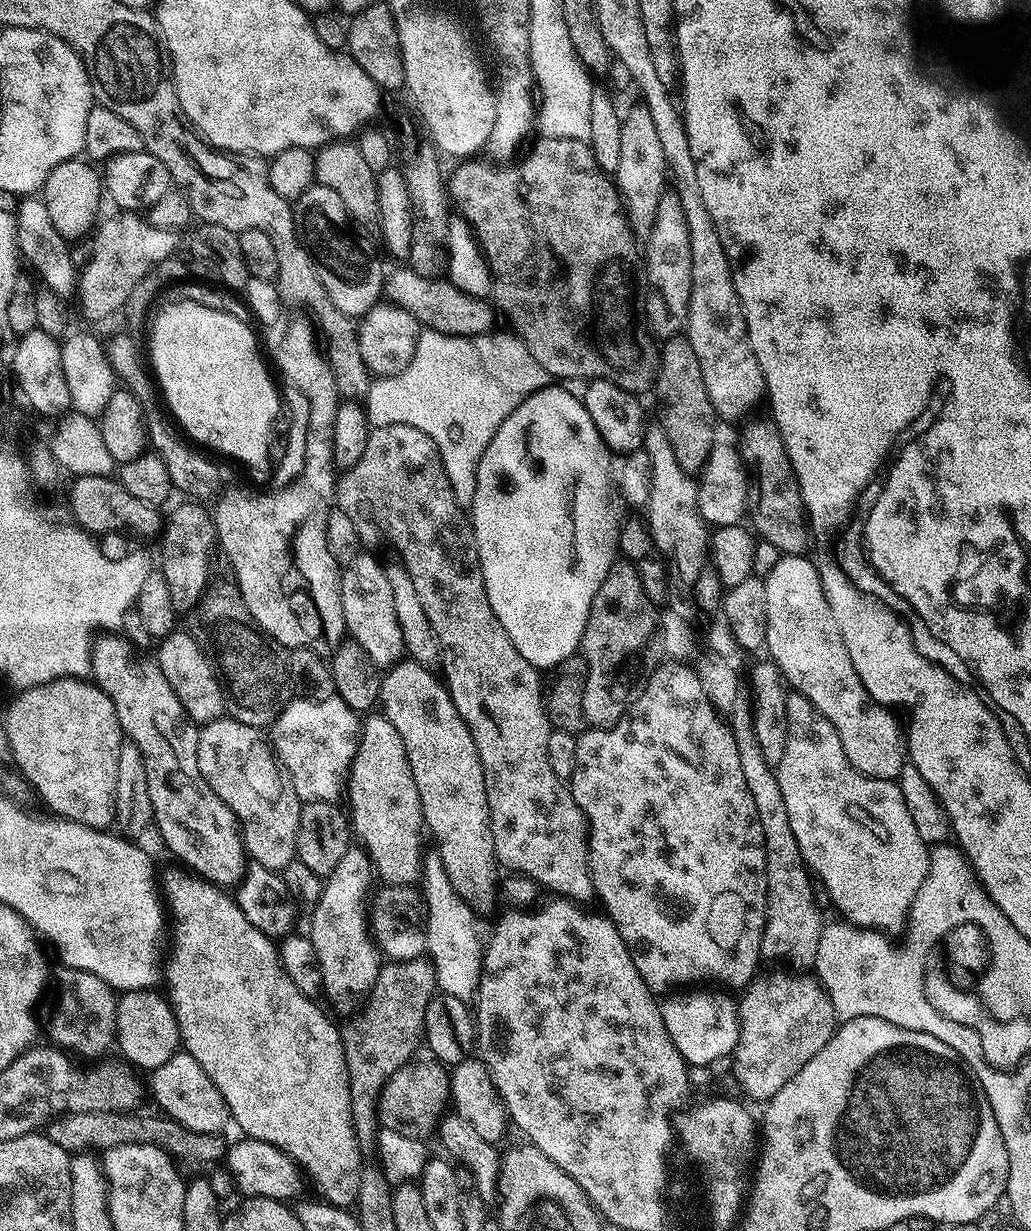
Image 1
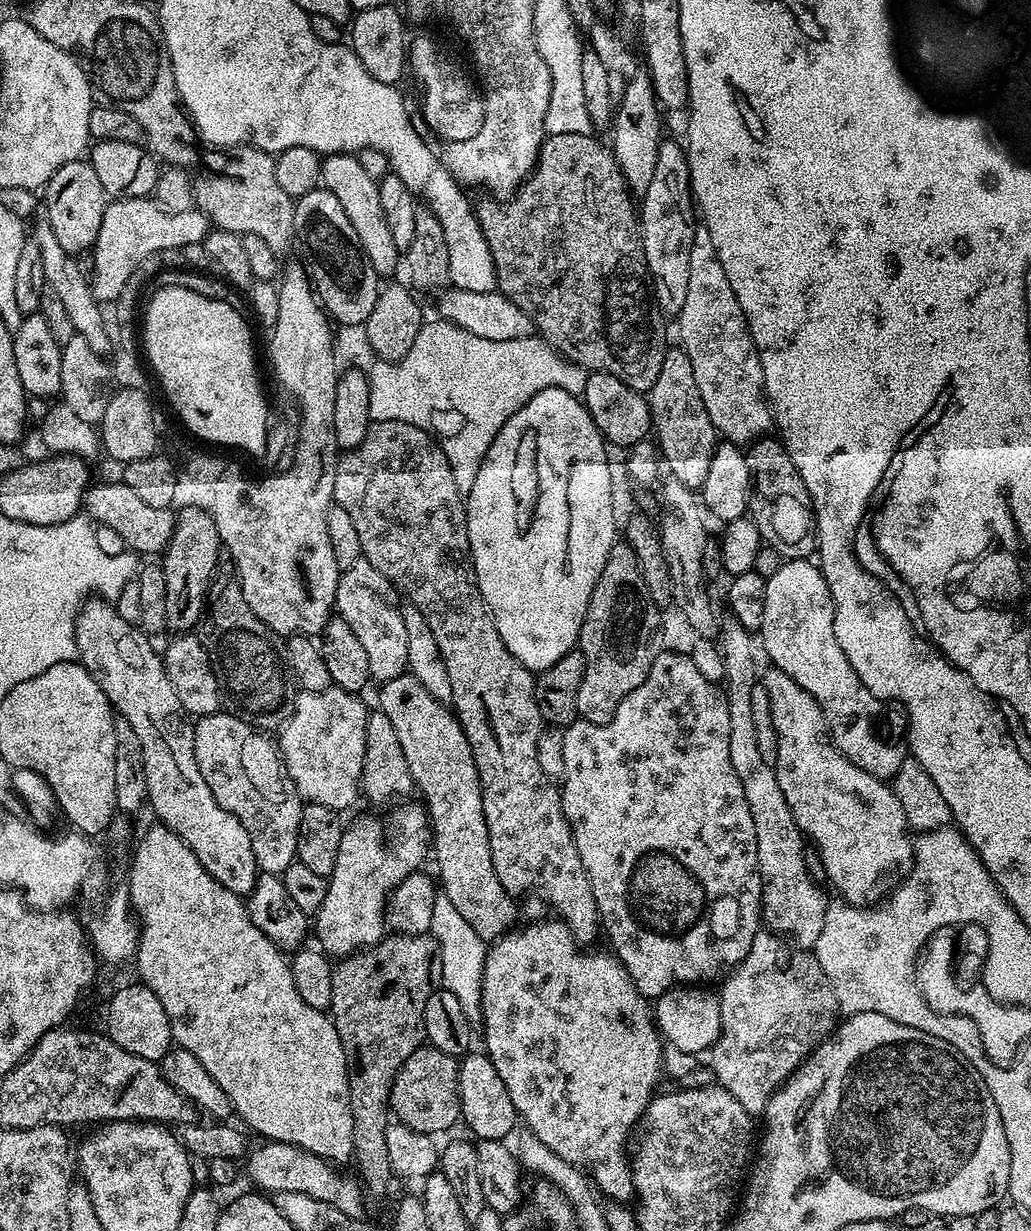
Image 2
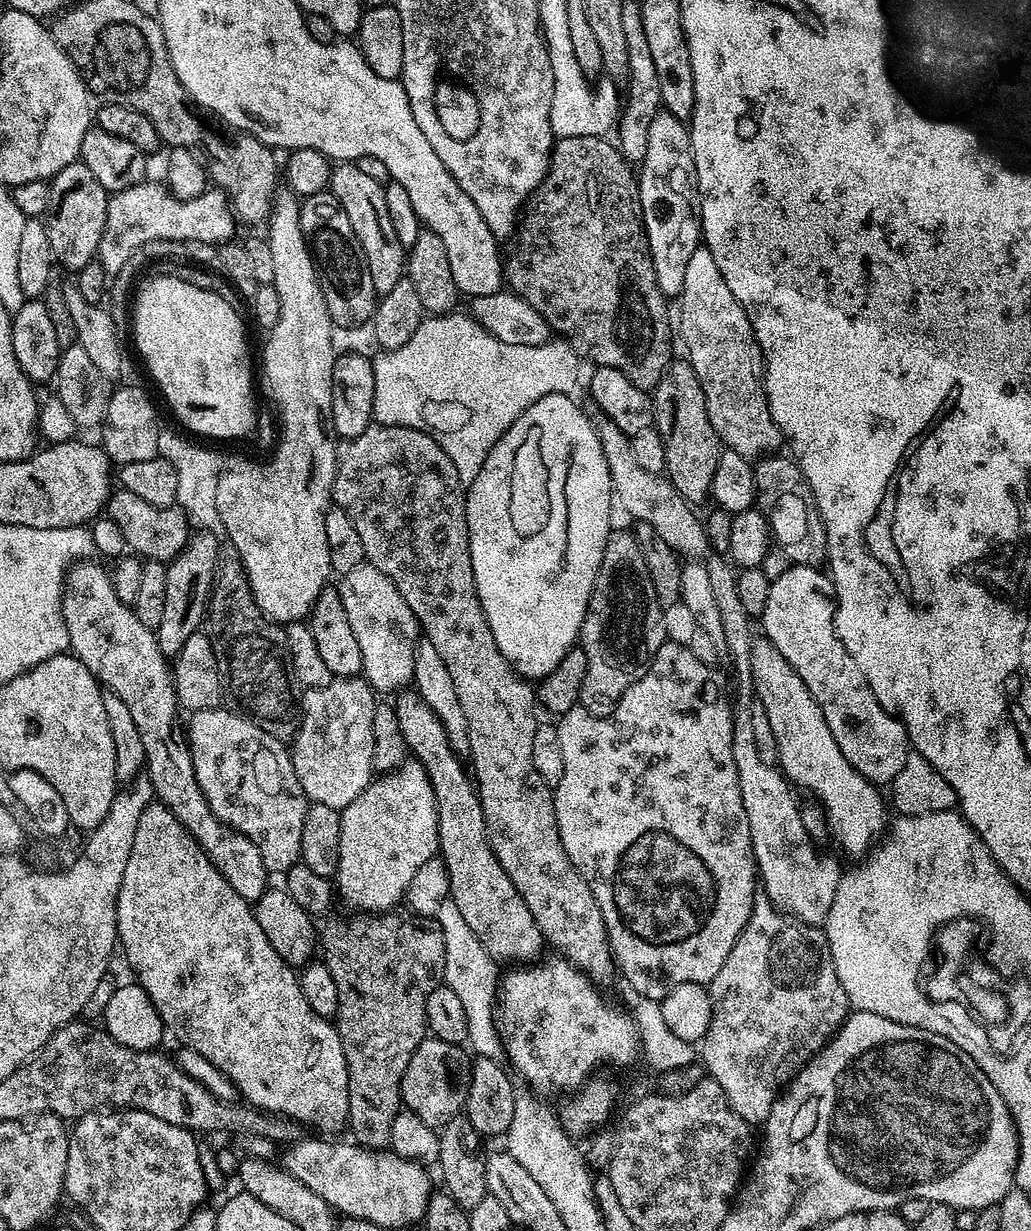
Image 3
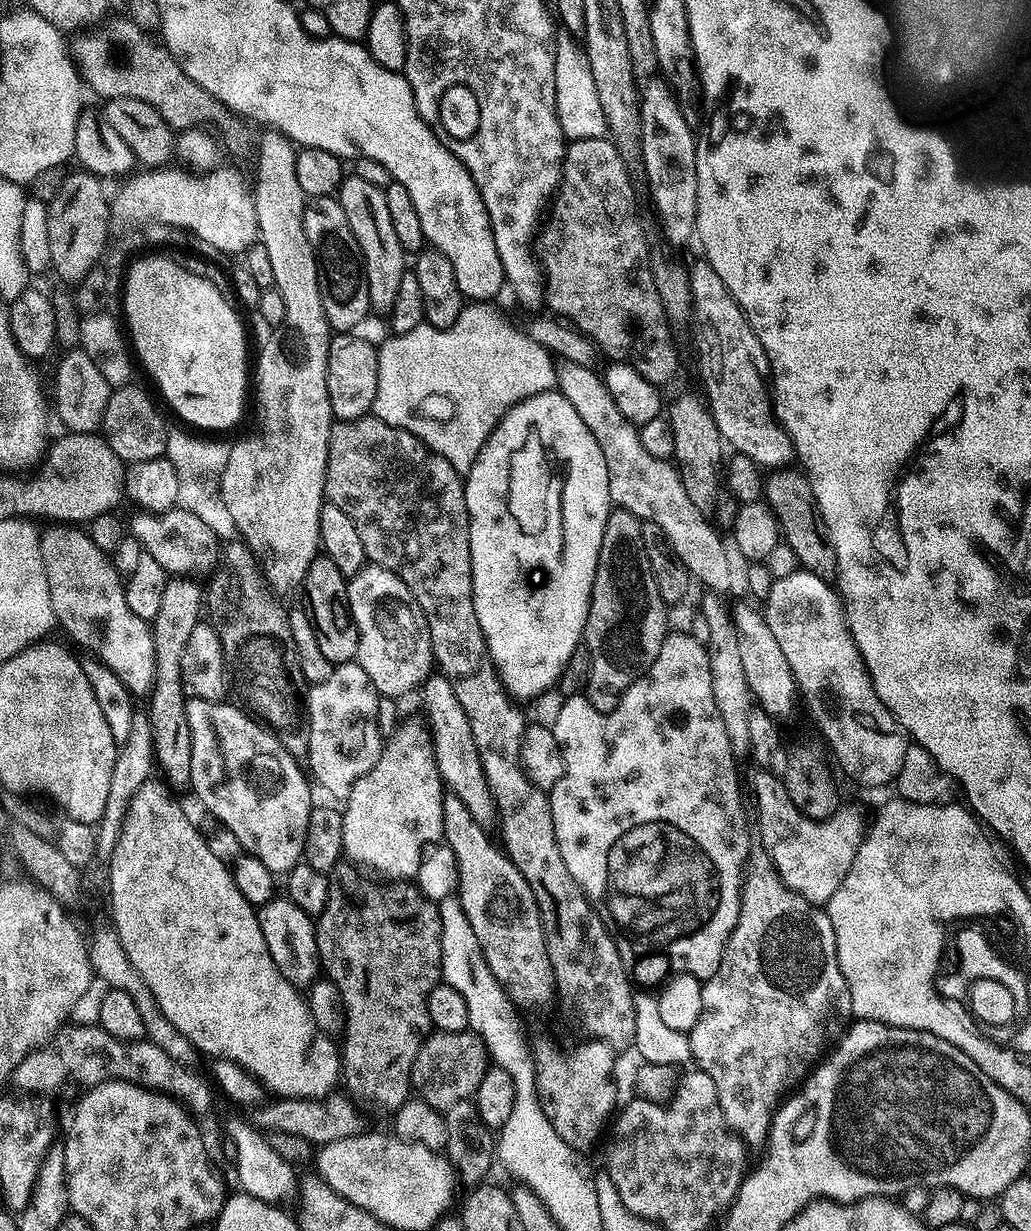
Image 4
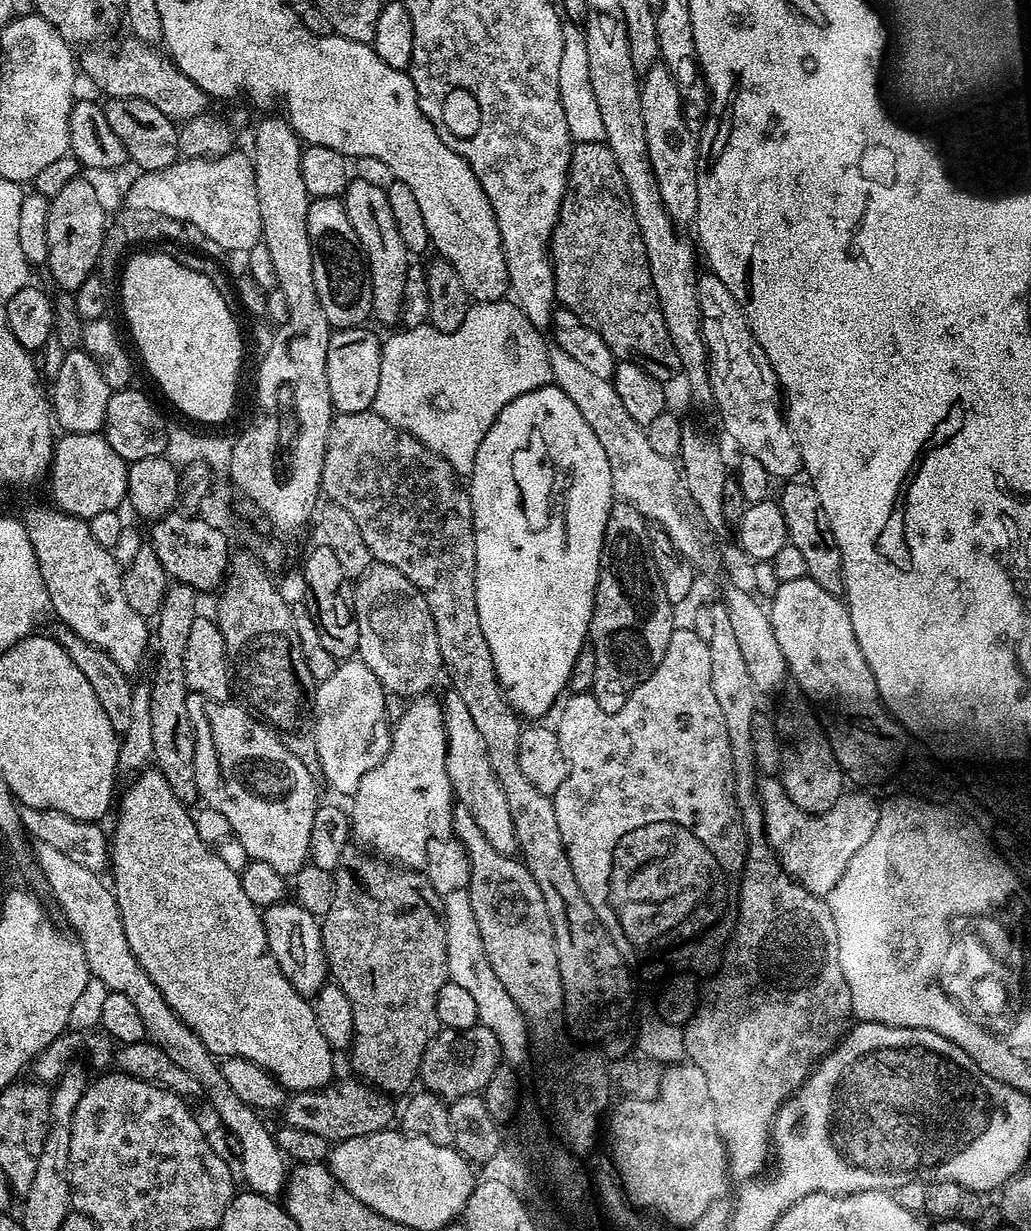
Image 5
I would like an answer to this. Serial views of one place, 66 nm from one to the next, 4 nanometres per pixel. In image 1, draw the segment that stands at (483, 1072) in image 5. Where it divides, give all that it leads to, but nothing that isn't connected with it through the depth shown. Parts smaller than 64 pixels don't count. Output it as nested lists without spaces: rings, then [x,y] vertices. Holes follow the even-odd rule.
[[[413,1059],[399,1068],[386,1082],[380,1095],[376,1112],[380,1116],[380,1127],[395,1130],[405,1138],[427,1141],[428,1135],[440,1127],[450,1108],[452,1078],[449,1069],[435,1059]]]

